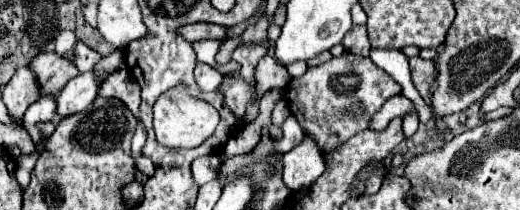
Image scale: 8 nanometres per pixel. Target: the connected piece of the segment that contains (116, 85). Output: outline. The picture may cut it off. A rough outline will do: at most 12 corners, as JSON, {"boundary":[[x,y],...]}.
{"boundary":[[112,73],[100,97],[114,97],[138,115],[140,87],[126,73]]}

